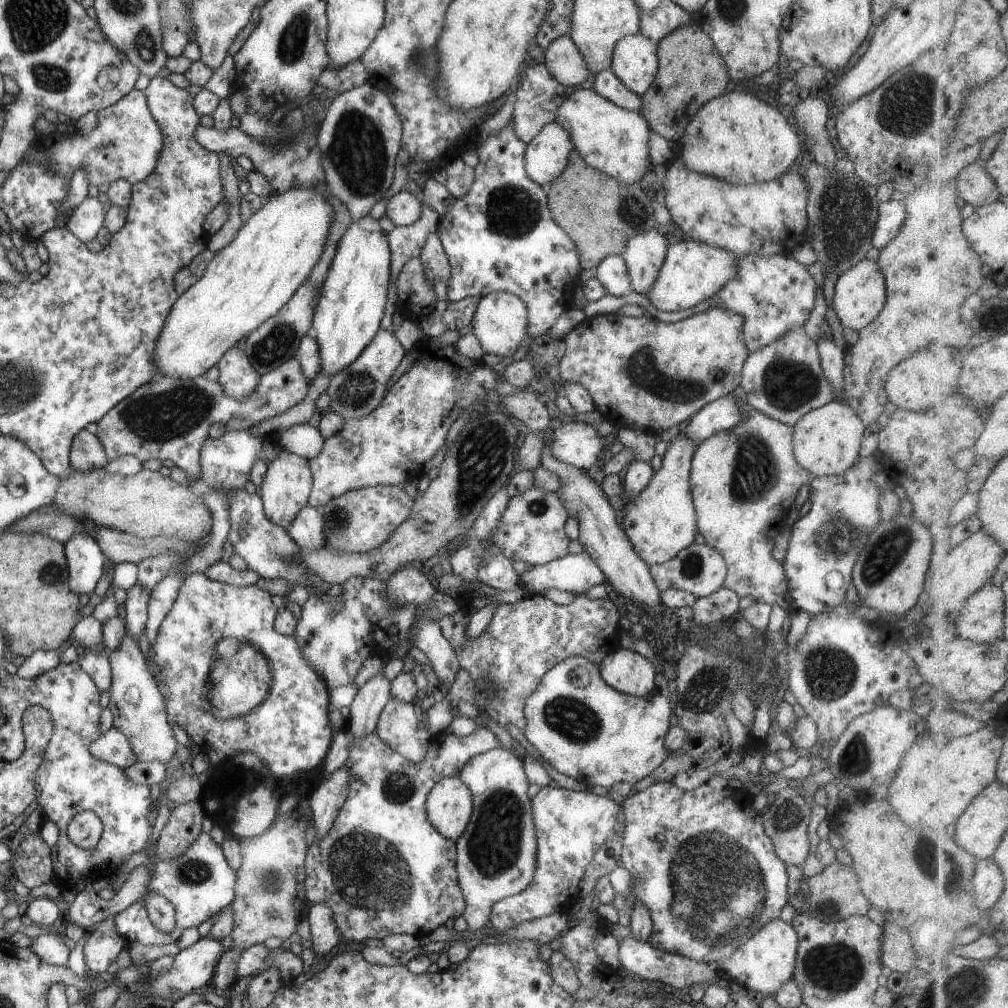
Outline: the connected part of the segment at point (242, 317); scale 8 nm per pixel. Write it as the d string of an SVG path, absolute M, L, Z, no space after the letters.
M304 186L290 188L288 192L271 194L260 210L244 219L234 240L215 253L204 276L174 302L154 346L154 366L158 368L158 375L178 380L205 375L212 366L217 366L232 346L256 330L270 316L274 316L292 298L292 294L302 286L302 282L306 282L314 264L322 256L326 234L330 232L334 220L334 208L325 199L326 195L316 194L314 188Z

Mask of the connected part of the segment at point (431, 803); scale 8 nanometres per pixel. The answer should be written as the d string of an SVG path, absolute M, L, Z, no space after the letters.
M451 776L434 785L425 805L432 826L444 838L457 841L470 822L473 796L459 776Z

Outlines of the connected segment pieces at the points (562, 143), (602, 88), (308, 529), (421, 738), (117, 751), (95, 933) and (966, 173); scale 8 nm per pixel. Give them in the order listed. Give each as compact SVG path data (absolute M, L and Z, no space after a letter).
M547 123L526 145L524 168L526 174L540 185L547 187L568 166L568 157L574 150L570 134L558 124Z
M611 68L600 71L591 77L589 85L600 96L614 102L616 106L626 110L640 111L642 97L628 89Z
M310 505L302 508L296 520L285 528L290 538L306 551L317 551L326 547L326 534L324 534L324 516Z
M390 697L380 713L375 731L394 752L404 756L408 762L418 764L426 757L426 748L432 738L427 727L421 730L418 724L414 702L400 702Z
M114 727L92 741L89 749L94 754L94 758L118 766L118 768L128 768L137 762L128 738Z
M114 916L98 922L96 929L90 930L90 938L83 948L88 975L97 976L100 972L106 972L124 948L125 939L116 928Z
M982 162L962 171L957 181L961 202L967 209L988 206L1002 198L1001 187Z

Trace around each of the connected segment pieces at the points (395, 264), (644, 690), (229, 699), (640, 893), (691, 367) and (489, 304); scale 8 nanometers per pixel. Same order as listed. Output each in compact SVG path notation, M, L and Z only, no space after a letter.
M422 203L422 216L407 227L395 227L387 234L391 250L390 274L394 284L406 262L419 256L422 252L428 234L437 232L441 215Z
M616 649L600 662L604 682L618 692L644 698L656 690L654 664L628 649Z
M243 643L237 652L230 658L216 658L210 670L206 698L215 711L224 716L244 716L253 708L262 704L268 696L270 683L272 682L272 672L268 666L268 658L254 650L252 644Z
M660 781L652 784L642 791L634 791L624 799L621 807L625 815L625 830L622 834L622 852L620 862L622 866L630 872L636 881L630 886L636 900L640 901L650 912L653 922L652 934L649 943L658 950L665 950L670 954L690 958L696 962L717 963L724 962L738 950L744 942L748 942L754 934L758 934L761 926L766 926L766 922L776 920L782 912L782 908L788 904L788 874L786 874L785 862L782 862L776 854L773 842L768 838L760 812L752 806L753 796L745 789L733 789L729 785L722 790L711 788L708 783L702 784L693 790L684 791L678 788L673 781Z
M710 307L704 312L693 314L675 323L664 323L650 315L626 317L622 316L619 312L588 316L564 336L566 354L558 360L555 370L557 380L558 382L564 383L566 381L568 383L580 383L586 387L586 390L590 392L594 399L596 408L617 429L636 428L636 430L643 430L646 433L660 433L663 430L668 430L672 426L676 426L676 424L680 424L680 422L692 420L696 416L696 413L700 412L709 402L722 396L735 394L739 391L742 380L742 365L746 362L749 355L742 340L742 327L743 318L740 315L731 313L730 310L722 310L722 308L718 307Z
M506 291L489 292L478 302L471 324L486 353L497 354L507 360L523 344L521 342L528 330L528 308L515 294Z

